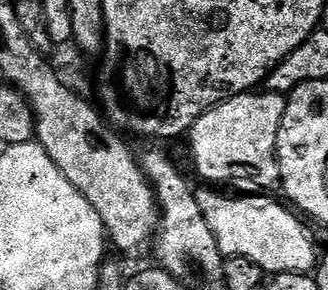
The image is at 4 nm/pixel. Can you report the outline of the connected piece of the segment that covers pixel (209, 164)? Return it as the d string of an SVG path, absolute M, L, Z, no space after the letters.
M261 90L233 95L222 103L214 103L202 111L188 132L187 140L193 150L193 163L203 178L213 182L210 184L254 183L257 187L275 188L280 184L277 138L287 99L275 91Z

